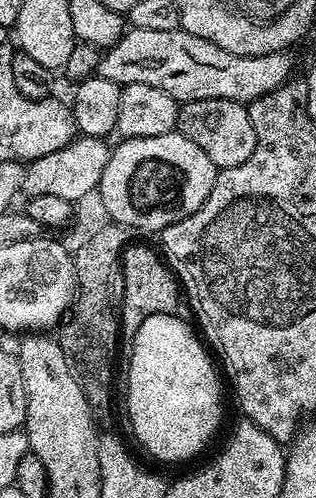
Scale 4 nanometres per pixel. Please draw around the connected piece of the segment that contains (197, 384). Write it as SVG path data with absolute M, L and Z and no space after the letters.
M155 314L147 318L131 338L133 349L129 352L129 424L138 442L155 459L166 460L169 464L199 455L221 424L222 377L218 365L199 339L198 333L192 327L189 329L179 317L177 314Z

